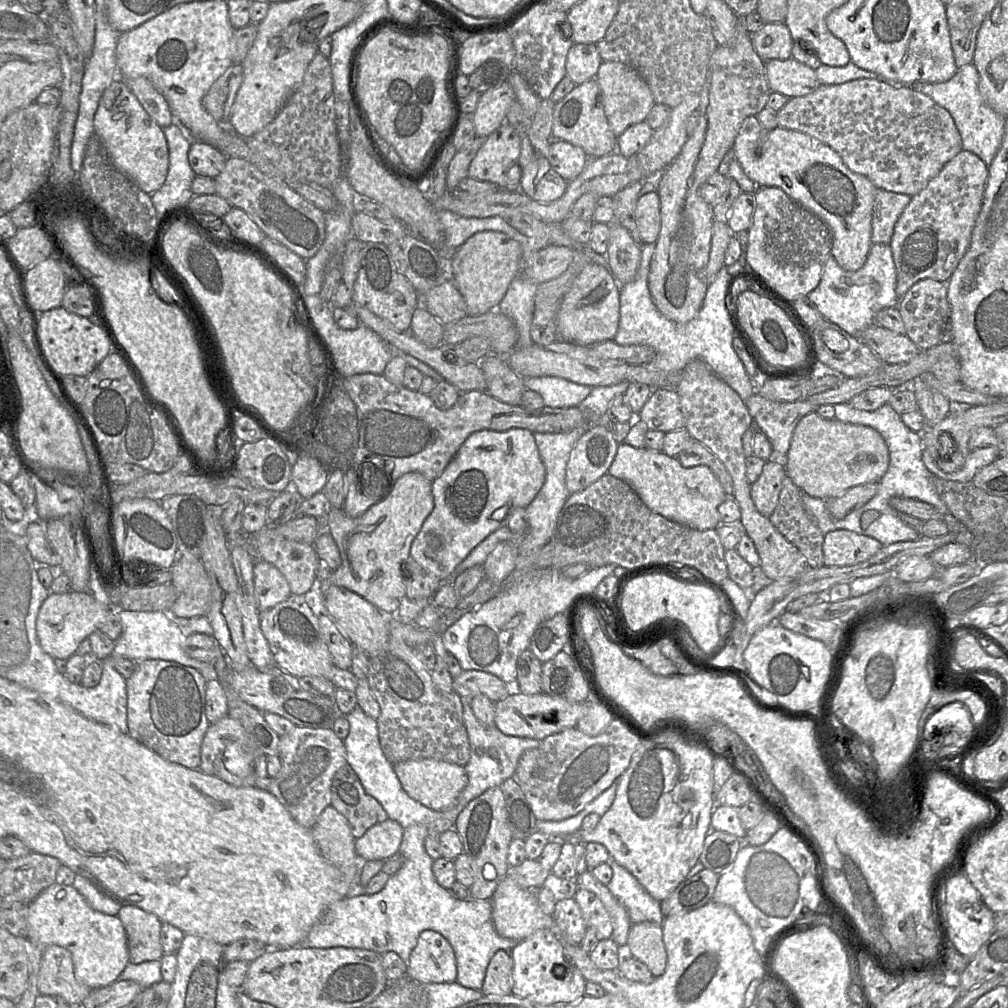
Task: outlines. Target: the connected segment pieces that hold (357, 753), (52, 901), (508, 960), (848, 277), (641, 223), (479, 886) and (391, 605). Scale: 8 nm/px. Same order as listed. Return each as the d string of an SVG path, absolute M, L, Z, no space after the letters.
M359 706L344 717L349 722L349 733L343 740L346 760L357 774L365 792L374 797L382 805L389 819L398 822L402 828L421 824L426 826L430 833L431 824L440 818L441 812L432 810L412 799L403 789L393 764L387 760L380 746L377 721L366 715Z
M54 883L28 904L28 928L28 941L42 947L58 945L70 951L76 979L91 989L105 987L117 981L129 963L127 934L120 919L92 909L72 885Z
M498 950L491 958L483 982L483 995L508 995L512 993L513 958L510 952Z
M872 244L867 260L857 271L846 271L829 254L819 285L807 297L823 317L836 324L853 337L861 339L861 333L875 324L877 313L898 305L896 294L897 270L888 244Z
M657 192L639 197L635 216L642 244L655 243L661 228L660 198Z
M499 786L489 788L471 800L458 815L454 828L460 836L463 852L469 857L473 871L470 897L476 900L491 900L499 883L509 870L508 848L512 834L507 824L507 812L502 790Z
M408 472L395 482L383 500L371 506L358 518L350 518L343 508L331 508L322 522L322 529L326 529L333 537L340 553L341 564L333 571L325 570L321 566L319 590L322 596L329 586L336 585L358 594L386 614L397 612L402 598L406 595L404 564L410 557L411 544L434 508L432 482L418 472Z

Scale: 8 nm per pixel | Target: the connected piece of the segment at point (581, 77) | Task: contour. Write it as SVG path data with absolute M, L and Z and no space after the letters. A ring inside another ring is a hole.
M574 43L566 58L566 75L580 85L596 78L599 66L602 63L596 44Z

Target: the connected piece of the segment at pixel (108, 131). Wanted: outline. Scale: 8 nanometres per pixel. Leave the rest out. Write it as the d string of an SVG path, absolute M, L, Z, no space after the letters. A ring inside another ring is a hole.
M121 78L103 92L94 117L94 133L112 164L148 194L164 184L169 168L169 151L163 128L146 112Z

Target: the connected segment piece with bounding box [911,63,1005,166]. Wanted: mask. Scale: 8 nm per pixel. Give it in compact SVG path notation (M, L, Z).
M973 63L958 68L955 75L947 82L916 82L911 88L924 93L945 108L952 116L962 139L962 147L981 158L990 166L1002 146L1005 118L987 105L978 89L979 73Z

